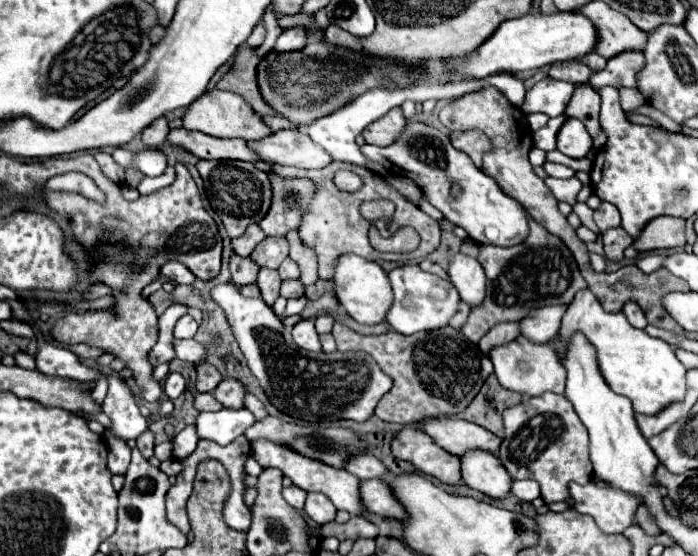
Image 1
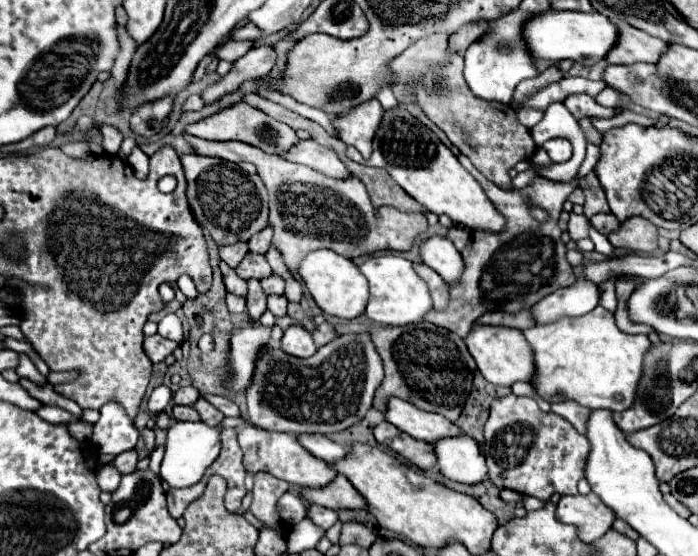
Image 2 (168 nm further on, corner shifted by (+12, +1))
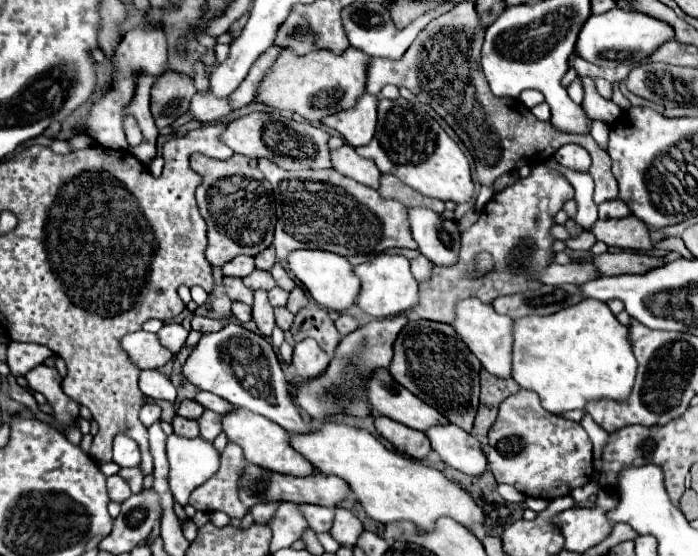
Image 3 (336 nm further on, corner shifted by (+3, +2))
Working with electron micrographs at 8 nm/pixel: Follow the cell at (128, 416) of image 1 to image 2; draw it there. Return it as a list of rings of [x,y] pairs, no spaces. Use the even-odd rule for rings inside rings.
[[[109,401],[101,407],[101,417],[95,423],[91,439],[101,453],[119,455],[135,447],[139,431],[133,419],[127,415],[125,407],[117,401]]]

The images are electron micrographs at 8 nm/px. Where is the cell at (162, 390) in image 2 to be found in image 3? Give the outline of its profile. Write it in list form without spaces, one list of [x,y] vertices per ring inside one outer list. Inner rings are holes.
[[[144,404],[142,406],[142,410],[140,410],[140,422],[148,428],[154,420],[158,420],[160,418],[160,406],[158,404]]]

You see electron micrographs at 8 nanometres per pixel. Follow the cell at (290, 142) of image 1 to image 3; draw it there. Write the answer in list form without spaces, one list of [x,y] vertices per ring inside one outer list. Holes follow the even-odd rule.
[[[344,144],[340,150],[332,150],[332,158],[334,158],[334,170],[338,170],[340,174],[370,188],[380,186],[382,172],[376,168],[374,160],[358,156],[352,146]]]

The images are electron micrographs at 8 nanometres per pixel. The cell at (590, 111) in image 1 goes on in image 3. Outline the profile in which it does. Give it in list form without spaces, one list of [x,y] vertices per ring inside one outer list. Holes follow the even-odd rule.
[[[580,78],[582,86],[584,86],[584,102],[582,108],[588,114],[590,120],[602,120],[606,124],[612,124],[618,116],[620,116],[620,106],[616,106],[612,100],[604,100],[596,90],[594,90],[594,82],[592,78]]]

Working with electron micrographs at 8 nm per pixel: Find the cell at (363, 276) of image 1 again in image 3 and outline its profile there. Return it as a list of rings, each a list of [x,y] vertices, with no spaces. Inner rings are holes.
[[[294,250],[288,254],[288,268],[320,306],[336,312],[344,312],[354,306],[354,298],[358,294],[358,278],[354,278],[354,266],[344,256],[322,250]]]

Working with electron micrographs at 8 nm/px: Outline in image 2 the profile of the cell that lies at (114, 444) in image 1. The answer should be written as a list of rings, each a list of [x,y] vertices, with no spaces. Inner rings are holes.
[[[101,463],[99,469],[95,471],[95,477],[97,477],[97,483],[103,491],[113,491],[121,479],[121,473],[115,469],[113,463]]]

